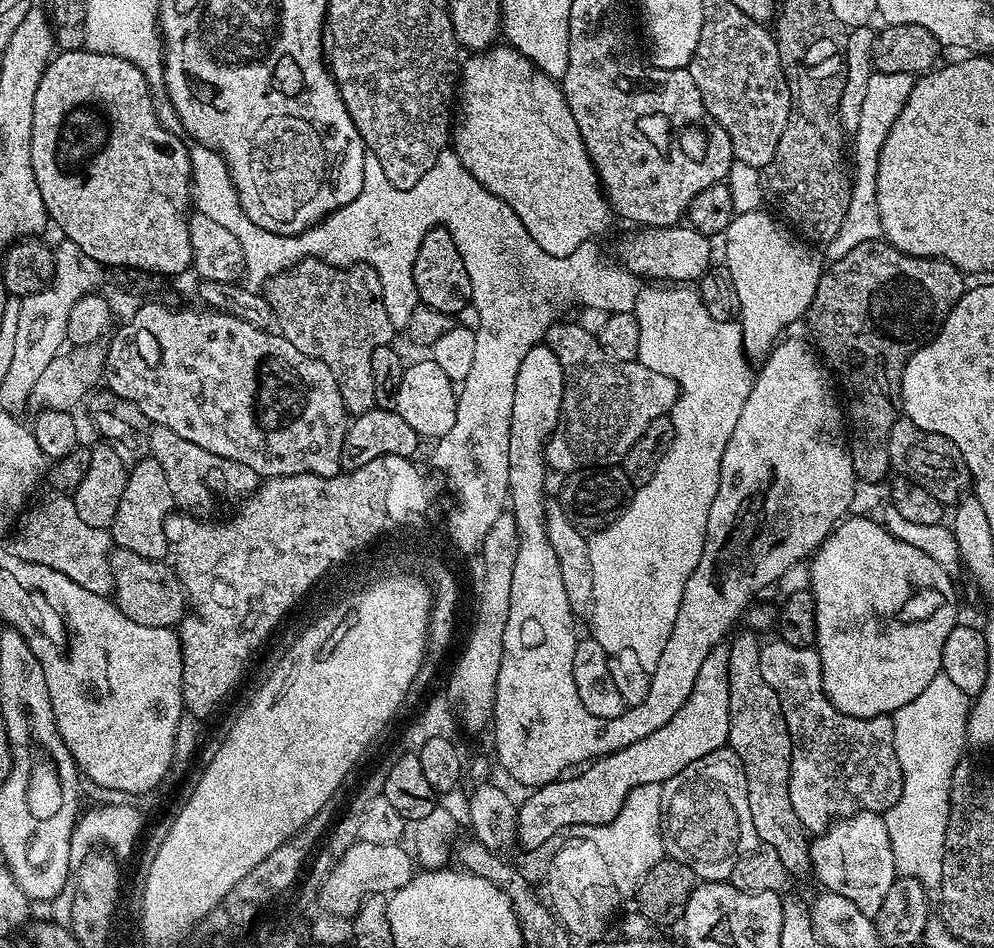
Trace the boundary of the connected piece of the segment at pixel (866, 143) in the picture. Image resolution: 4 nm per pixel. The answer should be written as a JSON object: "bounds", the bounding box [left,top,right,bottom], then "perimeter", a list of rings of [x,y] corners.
{"bounds":[826,72,914,261],"perimeter":[[[876,72],[870,78],[870,87],[866,89],[866,98],[862,101],[862,114],[858,121],[858,130],[850,140],[850,160],[856,163],[856,176],[851,177],[852,197],[846,210],[846,218],[842,222],[840,235],[834,237],[826,246],[829,261],[842,258],[854,250],[854,246],[862,246],[862,242],[879,240],[884,235],[882,218],[878,218],[876,191],[878,190],[878,158],[882,150],[882,142],[886,142],[886,134],[890,134],[890,126],[902,114],[902,106],[906,106],[906,98],[910,98],[914,80],[909,73],[886,74]]]}

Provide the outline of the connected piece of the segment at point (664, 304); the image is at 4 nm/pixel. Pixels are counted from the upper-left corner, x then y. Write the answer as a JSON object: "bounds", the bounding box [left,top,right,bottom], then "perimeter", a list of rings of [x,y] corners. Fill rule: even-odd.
{"bounds":[588,284,754,670],"perimeter":[[[658,284],[652,287],[654,288],[643,287],[635,308],[636,321],[638,322],[638,354],[636,360],[650,370],[658,370],[658,374],[666,374],[666,378],[670,378],[676,383],[678,399],[670,413],[675,430],[674,438],[667,454],[662,458],[662,462],[658,462],[658,470],[654,470],[654,478],[650,478],[650,482],[646,482],[646,486],[635,489],[631,493],[628,503],[624,505],[624,510],[620,513],[620,516],[612,524],[607,524],[605,528],[599,529],[588,542],[590,567],[594,569],[594,598],[592,599],[592,615],[590,617],[590,623],[592,623],[591,635],[609,654],[627,654],[630,652],[638,654],[638,662],[642,662],[642,666],[649,670],[655,669],[658,658],[662,655],[662,649],[666,646],[666,641],[674,630],[674,618],[678,618],[678,606],[682,606],[682,590],[686,590],[686,582],[690,582],[690,574],[694,574],[694,566],[698,566],[698,562],[704,553],[706,522],[710,518],[710,502],[714,502],[714,494],[718,494],[718,486],[720,485],[722,454],[726,450],[726,442],[730,442],[730,434],[734,434],[734,426],[738,426],[738,417],[742,415],[742,406],[746,406],[746,398],[750,394],[754,379],[753,369],[748,369],[750,360],[744,350],[744,333],[741,331],[739,323],[732,320],[717,320],[706,310],[705,304],[701,301],[697,291],[691,287],[662,287]]]}

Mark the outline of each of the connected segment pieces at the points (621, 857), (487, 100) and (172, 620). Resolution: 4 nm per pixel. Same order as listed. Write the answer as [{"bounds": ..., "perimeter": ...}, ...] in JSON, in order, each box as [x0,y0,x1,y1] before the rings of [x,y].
[{"bounds":[579,784,665,897],"perimeter":[[[659,784],[638,786],[626,798],[618,818],[608,824],[579,825],[579,835],[594,842],[606,858],[621,897],[635,897],[646,874],[650,874],[650,870],[659,860],[665,859],[664,840],[660,837],[660,821],[664,810],[663,793],[663,787]]]},{"bounds":[450,42,614,256],"perimeter":[[[500,42],[495,46],[481,51],[479,54],[472,54],[467,61],[462,64],[462,75],[458,80],[458,119],[453,123],[450,133],[450,148],[455,152],[466,168],[485,187],[490,194],[496,195],[510,206],[511,210],[521,219],[525,230],[530,238],[548,255],[564,256],[574,253],[574,250],[588,241],[595,241],[595,236],[600,236],[614,221],[614,213],[608,204],[608,197],[604,194],[604,189],[600,186],[600,175],[596,173],[596,168],[592,164],[592,159],[588,156],[586,146],[582,142],[582,134],[578,130],[578,122],[574,122],[574,114],[570,114],[570,106],[564,97],[563,87],[557,81],[551,80],[546,73],[538,70],[530,58],[526,58],[519,50]]]},{"bounds":[110,547,186,628],"perimeter":[[[113,547],[110,556],[112,571],[112,587],[114,603],[133,622],[141,626],[155,628],[172,628],[179,625],[186,615],[186,597],[180,580],[176,577],[176,569],[164,560],[142,558],[142,554],[134,554],[134,550]]]}]

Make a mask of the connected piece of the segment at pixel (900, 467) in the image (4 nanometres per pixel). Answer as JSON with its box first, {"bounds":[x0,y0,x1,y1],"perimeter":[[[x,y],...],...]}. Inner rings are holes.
{"bounds":[888,418,972,506],"perimeter":[[[901,418],[894,422],[894,430],[890,430],[888,449],[892,468],[899,475],[918,482],[918,486],[930,490],[940,504],[955,506],[972,488],[972,475],[966,466],[966,458],[962,458],[962,450],[942,434],[922,430],[922,426],[914,426],[914,422]]]}

